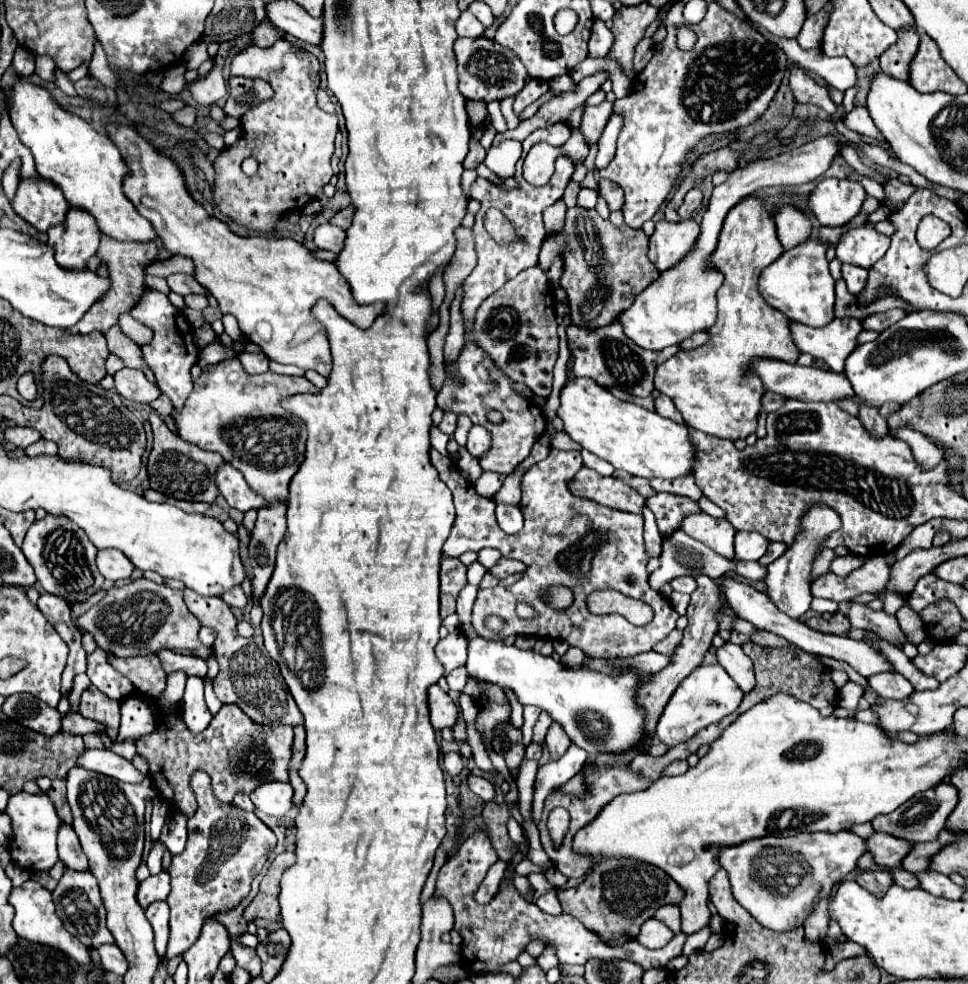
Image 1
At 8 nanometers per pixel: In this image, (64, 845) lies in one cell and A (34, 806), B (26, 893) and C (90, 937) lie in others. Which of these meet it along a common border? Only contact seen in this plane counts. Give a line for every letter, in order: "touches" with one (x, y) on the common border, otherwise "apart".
A: touches (56, 840)
B: apart
C: touches (76, 870)

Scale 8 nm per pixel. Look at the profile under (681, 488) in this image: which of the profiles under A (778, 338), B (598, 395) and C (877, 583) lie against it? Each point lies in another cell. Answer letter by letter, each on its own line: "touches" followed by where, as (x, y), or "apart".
A: apart
B: touches (670, 479)
C: apart

